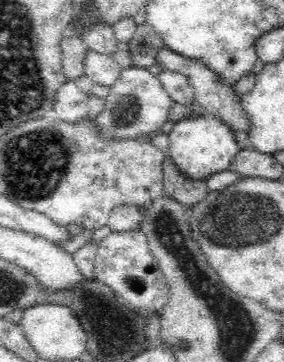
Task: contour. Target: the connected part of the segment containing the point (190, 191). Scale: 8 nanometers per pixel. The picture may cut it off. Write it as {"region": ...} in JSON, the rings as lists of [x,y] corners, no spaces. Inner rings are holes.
{"region":[[[164,151],[162,169],[164,194],[185,207],[187,212],[190,207],[194,207],[198,201],[202,201],[206,197],[208,190],[205,182],[186,177],[174,165],[168,151]]]}

